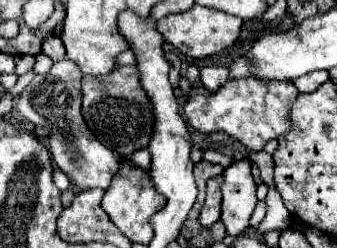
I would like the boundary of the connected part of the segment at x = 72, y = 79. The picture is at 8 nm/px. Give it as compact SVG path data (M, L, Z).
M62 59L52 65L52 69L46 75L36 75L30 85L22 91L18 99L18 111L20 115L34 123L44 127L48 135L48 149L52 155L52 161L68 175L70 185L78 191L84 189L108 189L110 179L120 169L120 161L116 159L116 153L102 145L92 131L86 127L84 117L80 113L80 101L82 101L82 89L80 89L80 67L74 61Z

